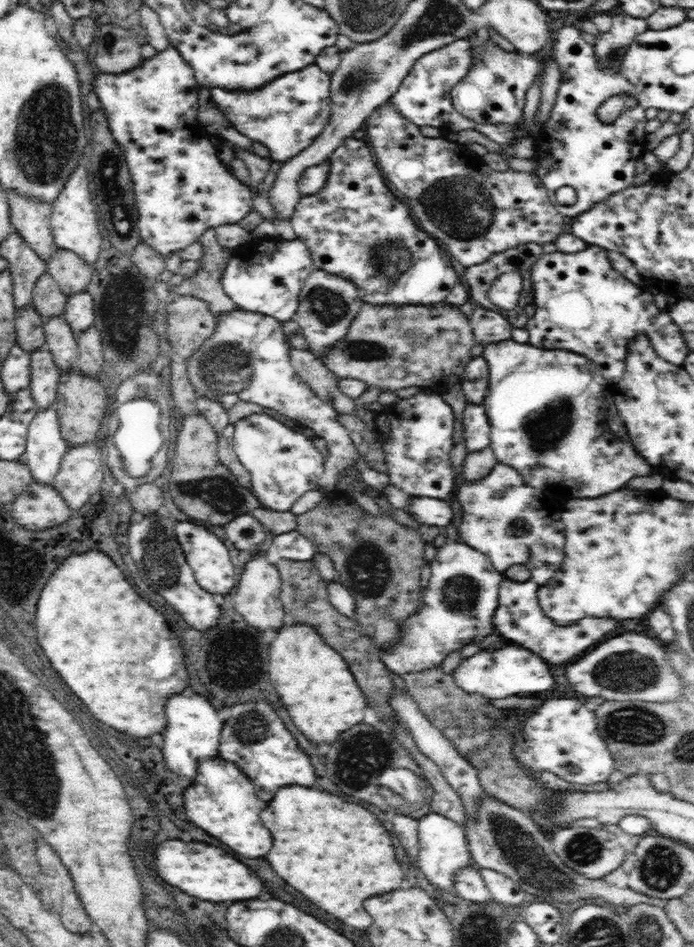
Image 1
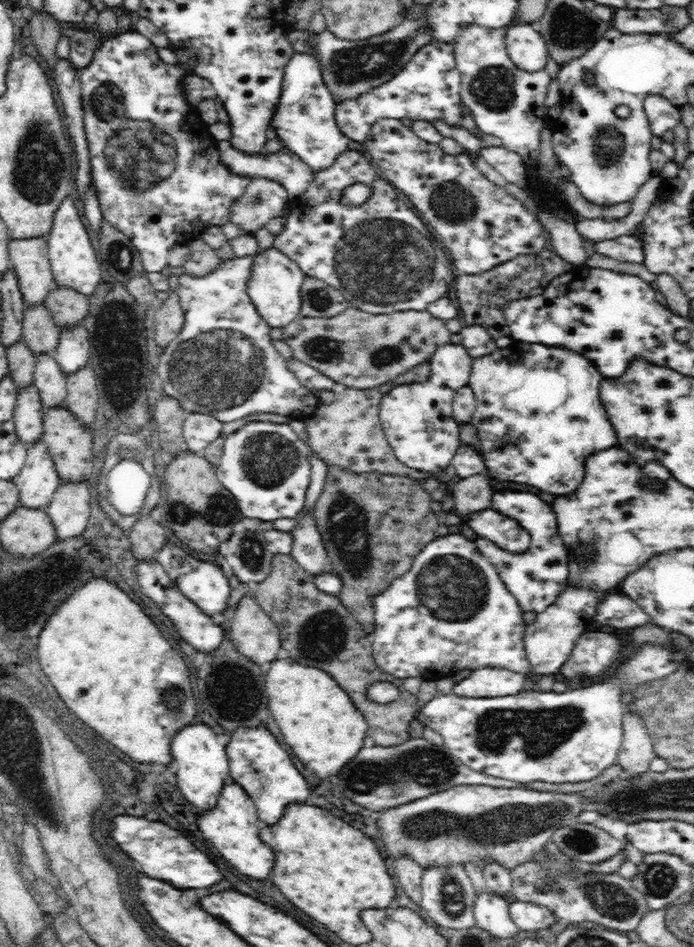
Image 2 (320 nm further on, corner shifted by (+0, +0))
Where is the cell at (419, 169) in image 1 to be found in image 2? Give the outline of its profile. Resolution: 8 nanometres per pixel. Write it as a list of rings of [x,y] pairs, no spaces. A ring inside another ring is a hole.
[[[382,119],[372,125],[363,145],[364,153],[380,175],[406,194],[412,206],[418,208],[426,227],[446,246],[458,274],[486,272],[514,257],[537,254],[546,246],[548,232],[544,232],[540,222],[515,197],[506,194],[504,188],[496,188],[495,184],[488,181],[464,152],[446,154],[437,144],[418,138],[409,126],[398,119]]]

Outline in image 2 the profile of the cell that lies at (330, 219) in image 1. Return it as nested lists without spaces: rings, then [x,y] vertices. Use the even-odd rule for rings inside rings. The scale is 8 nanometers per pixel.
[[[348,150],[338,155],[338,158],[331,163],[330,166],[324,170],[318,170],[314,175],[314,180],[310,183],[308,190],[306,190],[302,197],[303,202],[296,206],[294,210],[290,211],[286,222],[283,223],[282,232],[278,236],[274,236],[273,246],[282,251],[288,258],[292,258],[294,262],[302,269],[306,276],[314,277],[323,280],[327,285],[332,286],[342,294],[345,299],[349,300],[349,306],[354,307],[370,314],[390,314],[394,311],[417,310],[424,311],[426,306],[431,302],[437,301],[439,298],[447,296],[450,284],[454,282],[454,272],[452,272],[452,259],[448,258],[448,254],[440,248],[440,242],[435,236],[428,232],[428,227],[424,226],[424,222],[418,218],[418,214],[414,210],[408,210],[406,202],[400,200],[398,192],[394,190],[394,185],[386,181],[373,166],[373,163],[368,159],[364,152]],[[351,184],[367,184],[372,187],[372,194],[365,204],[352,208],[342,205],[340,201],[341,194],[344,188]]]

